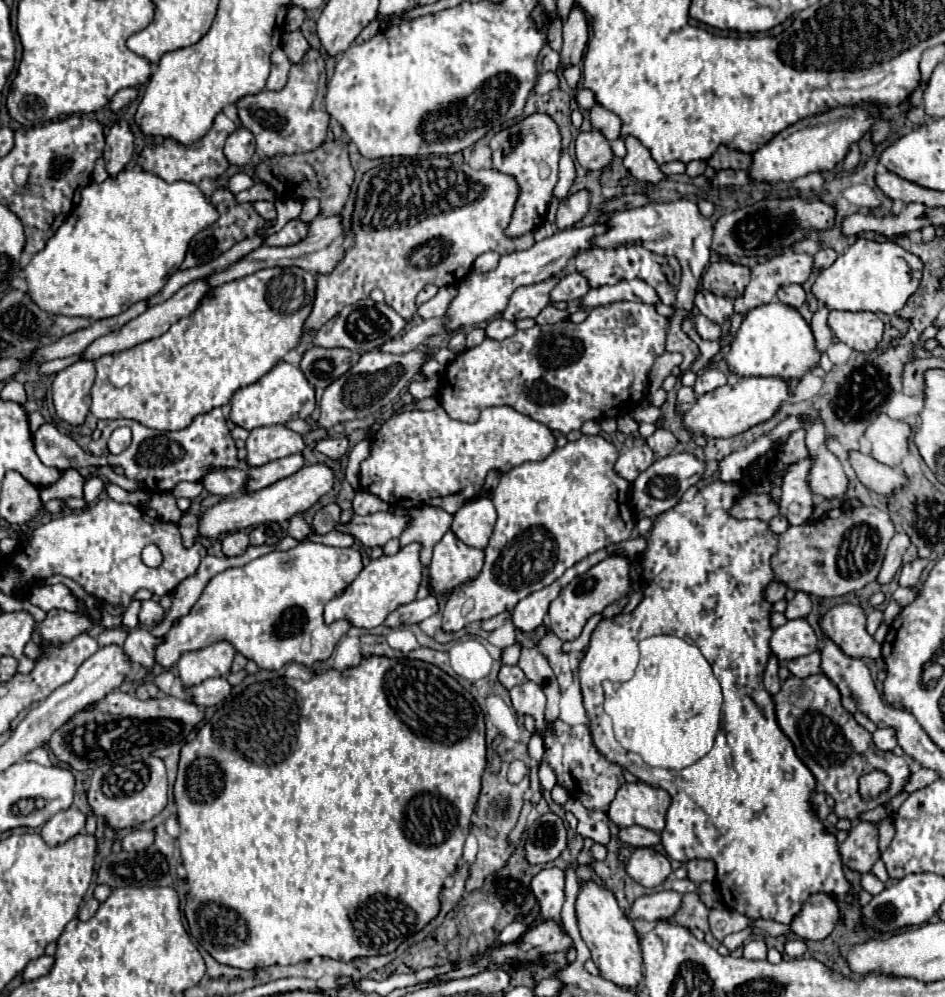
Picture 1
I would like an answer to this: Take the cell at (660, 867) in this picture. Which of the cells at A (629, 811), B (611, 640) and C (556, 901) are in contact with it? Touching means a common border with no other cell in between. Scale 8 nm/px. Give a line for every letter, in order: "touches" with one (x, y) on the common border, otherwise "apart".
A: apart
B: touches (665, 854)
C: apart

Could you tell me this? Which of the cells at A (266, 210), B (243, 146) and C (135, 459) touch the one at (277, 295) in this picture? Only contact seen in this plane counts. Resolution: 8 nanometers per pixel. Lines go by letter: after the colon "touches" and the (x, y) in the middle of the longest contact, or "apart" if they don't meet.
A: apart
B: apart
C: touches (160, 429)

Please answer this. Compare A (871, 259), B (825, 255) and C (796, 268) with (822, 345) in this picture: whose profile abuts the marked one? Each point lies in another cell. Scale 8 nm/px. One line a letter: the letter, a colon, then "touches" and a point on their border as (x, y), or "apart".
A: touches (825, 307)
B: apart
C: apart

